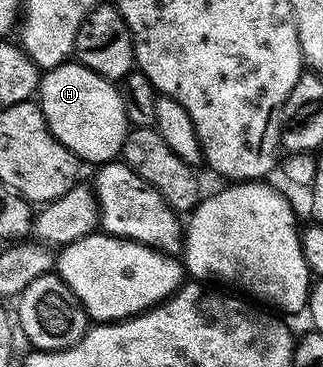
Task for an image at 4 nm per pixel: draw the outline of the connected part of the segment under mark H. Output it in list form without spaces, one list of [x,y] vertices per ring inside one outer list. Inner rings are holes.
[[[67,60],[41,75],[36,101],[42,107],[52,136],[83,163],[112,162],[121,155],[128,129],[126,99],[111,79],[92,72],[92,68],[82,66],[76,60]]]

